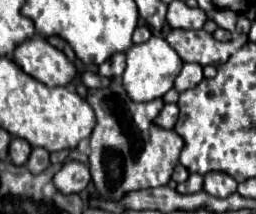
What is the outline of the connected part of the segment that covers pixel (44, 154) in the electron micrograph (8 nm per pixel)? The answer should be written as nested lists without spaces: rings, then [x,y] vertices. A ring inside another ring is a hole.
[[[35,147],[27,159],[27,169],[31,173],[41,173],[49,167],[49,151],[47,149],[41,149],[41,147]]]

